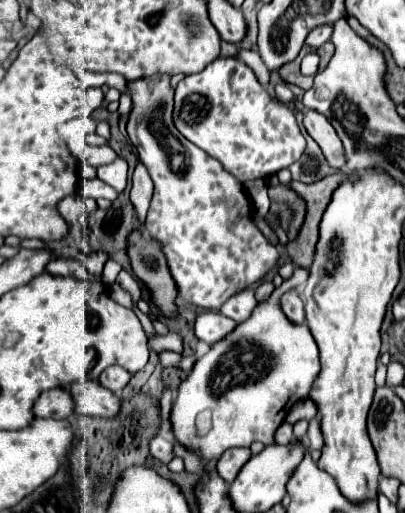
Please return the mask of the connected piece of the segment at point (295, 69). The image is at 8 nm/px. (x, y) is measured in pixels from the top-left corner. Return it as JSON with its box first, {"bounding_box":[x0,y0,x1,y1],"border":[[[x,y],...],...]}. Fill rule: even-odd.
{"bounding_box":[280,47,310,91],"border":[[[304,47],[304,49],[300,51],[298,59],[294,59],[294,61],[290,61],[290,63],[286,63],[286,65],[280,67],[280,77],[282,77],[284,81],[288,81],[288,83],[294,83],[294,85],[302,87],[304,91],[310,89],[310,77],[304,77],[304,75],[300,73],[300,61],[302,61],[302,57],[304,57],[306,53],[310,53],[308,47]]]}

